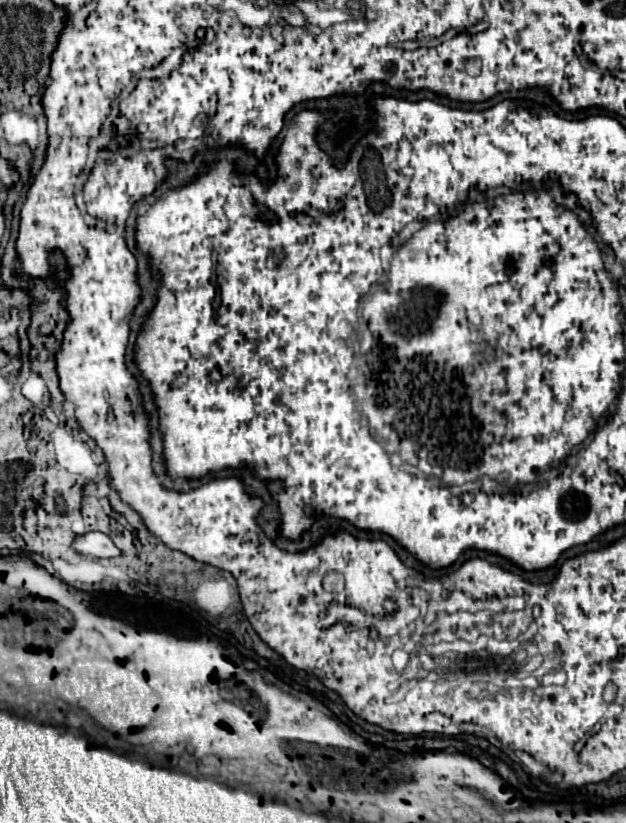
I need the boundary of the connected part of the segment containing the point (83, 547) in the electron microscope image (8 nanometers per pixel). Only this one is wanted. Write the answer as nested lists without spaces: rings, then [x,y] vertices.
[[[100,531],[76,537],[72,547],[76,553],[90,555],[90,557],[116,557],[116,555],[120,555],[120,549],[112,543],[112,539]]]

